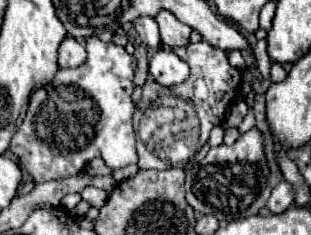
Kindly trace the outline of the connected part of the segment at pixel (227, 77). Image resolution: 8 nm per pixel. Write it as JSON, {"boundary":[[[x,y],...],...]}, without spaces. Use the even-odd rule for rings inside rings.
{"boundary":[[[200,41],[196,45],[188,45],[186,47],[188,51],[188,65],[190,65],[190,77],[182,83],[182,85],[174,85],[172,89],[170,87],[164,87],[160,83],[156,83],[154,79],[148,79],[144,83],[144,93],[142,93],[142,99],[138,101],[138,109],[144,111],[144,107],[148,107],[154,99],[158,99],[160,95],[182,95],[186,101],[194,103],[196,107],[196,113],[198,113],[198,119],[200,119],[200,143],[204,145],[208,141],[208,133],[212,127],[216,125],[222,125],[224,121],[224,111],[230,107],[230,103],[234,101],[236,97],[236,91],[242,83],[242,75],[238,69],[234,69],[230,63],[228,63],[228,55],[226,51],[222,49],[216,49],[212,47],[210,43],[206,41]],[[224,97],[226,97],[226,107],[224,107]]]}

